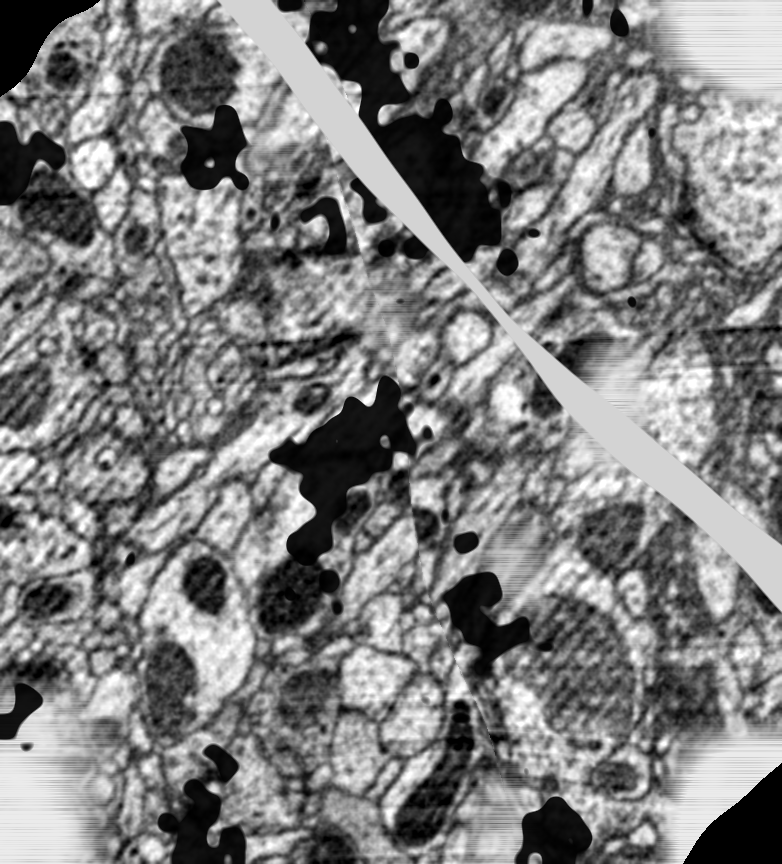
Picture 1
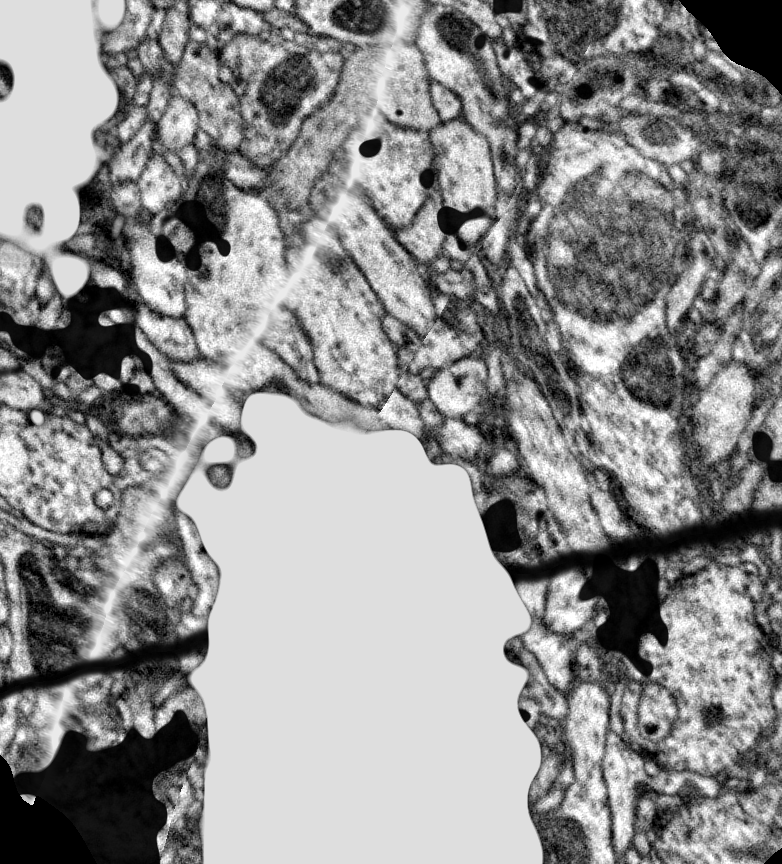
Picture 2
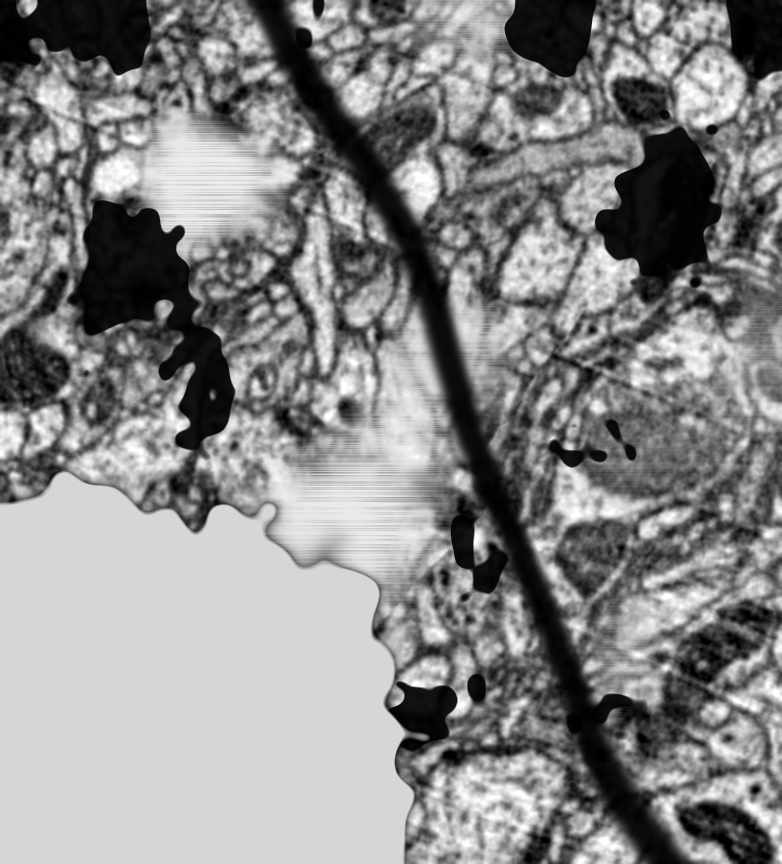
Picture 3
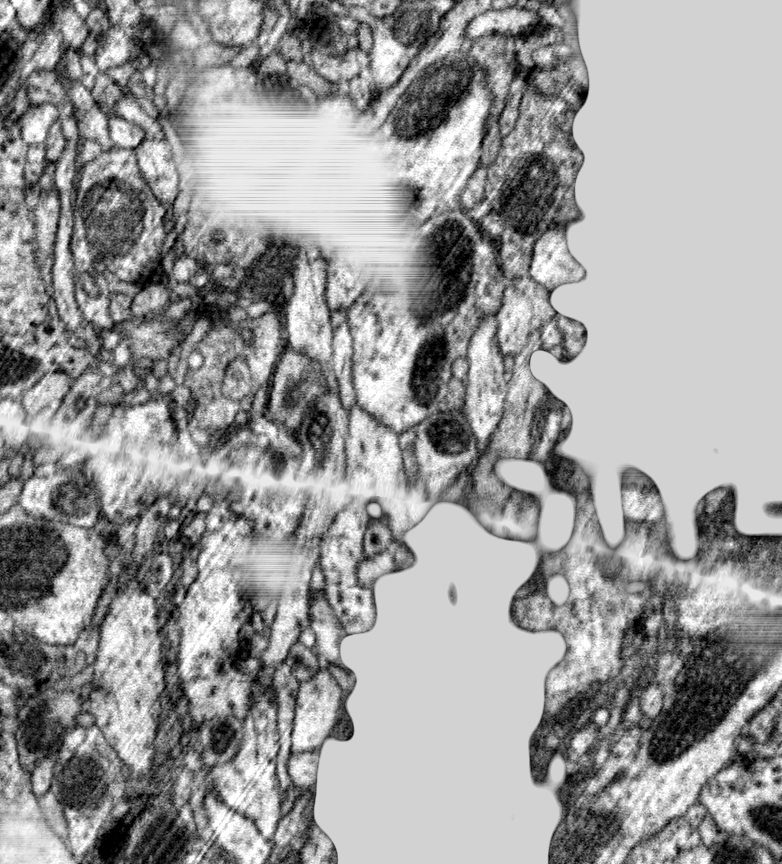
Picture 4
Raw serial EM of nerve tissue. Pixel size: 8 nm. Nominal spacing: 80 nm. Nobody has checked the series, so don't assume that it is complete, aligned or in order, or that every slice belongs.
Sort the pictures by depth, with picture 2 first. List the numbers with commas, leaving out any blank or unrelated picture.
2, 3, 1, 4

